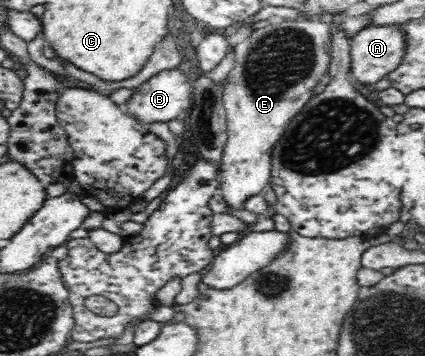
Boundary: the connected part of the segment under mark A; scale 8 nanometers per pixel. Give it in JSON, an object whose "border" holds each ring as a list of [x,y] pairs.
{"border":[[[402,25],[388,27],[369,27],[361,29],[350,39],[351,76],[363,85],[377,83],[400,66],[405,51],[405,34]]]}

